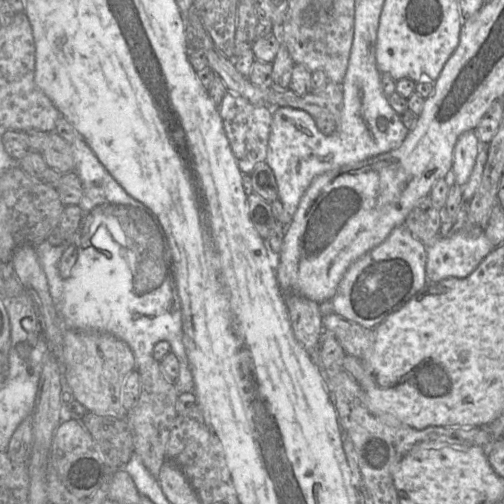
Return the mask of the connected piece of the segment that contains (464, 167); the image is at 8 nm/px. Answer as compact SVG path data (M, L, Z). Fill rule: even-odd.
M474 130L462 133L454 148L451 183L463 186L468 181L478 155L478 138Z

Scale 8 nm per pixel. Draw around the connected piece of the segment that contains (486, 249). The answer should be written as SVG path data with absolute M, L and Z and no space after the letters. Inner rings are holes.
M463 227L450 237L436 237L426 246L428 283L437 283L446 278L463 279L469 276L494 249L494 246L485 235L485 230L481 227Z

